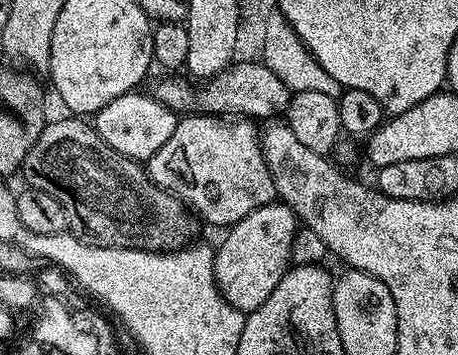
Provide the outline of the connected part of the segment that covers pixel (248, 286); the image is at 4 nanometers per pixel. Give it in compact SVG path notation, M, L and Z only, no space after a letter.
M282 201L266 203L230 227L219 251L217 247L213 255L215 283L229 305L244 313L265 305L265 297L277 289L281 277L289 270L296 230L297 216Z

